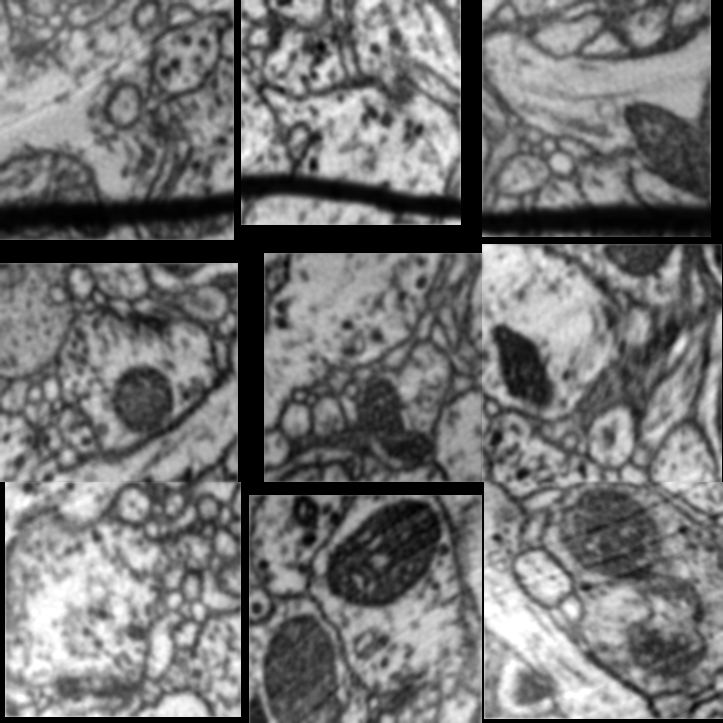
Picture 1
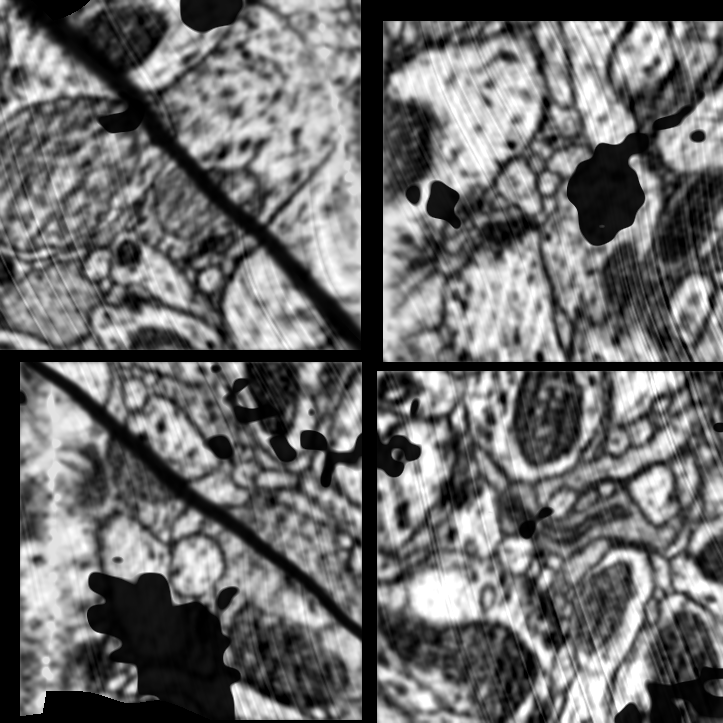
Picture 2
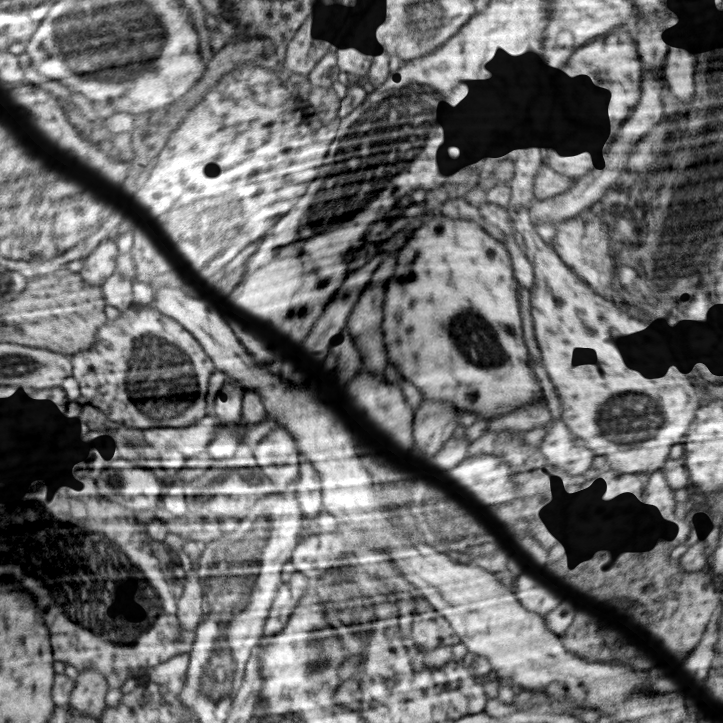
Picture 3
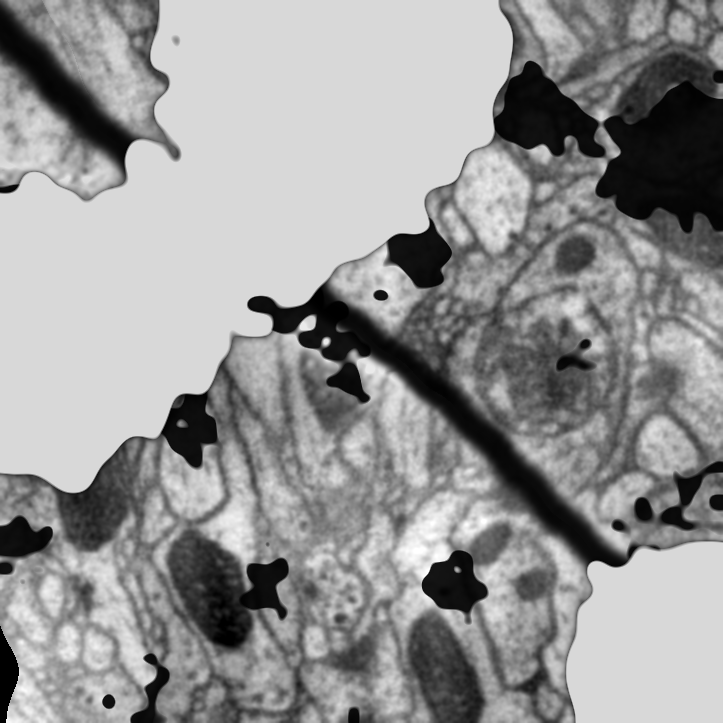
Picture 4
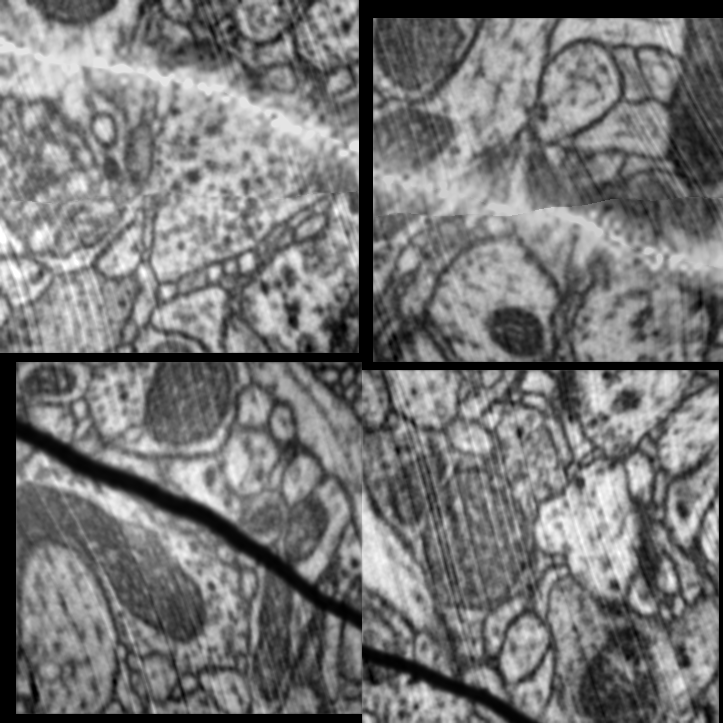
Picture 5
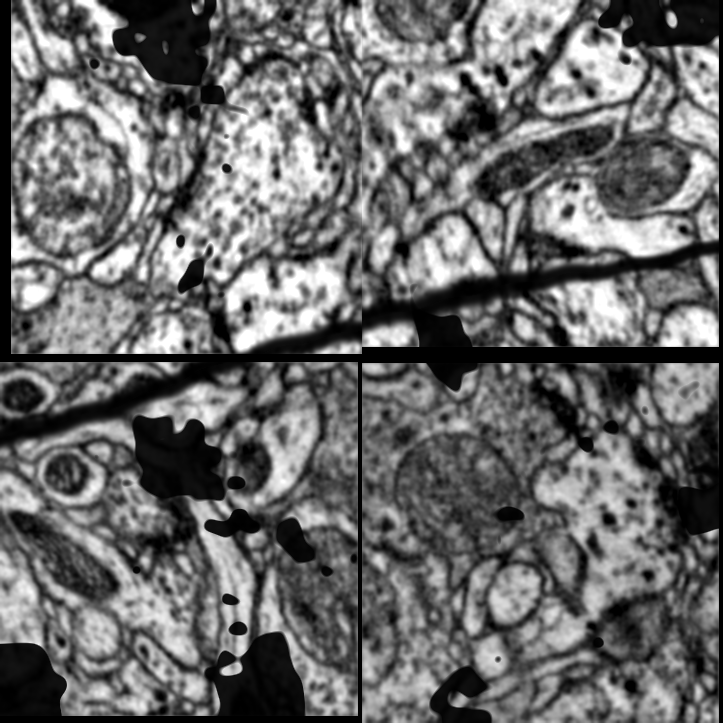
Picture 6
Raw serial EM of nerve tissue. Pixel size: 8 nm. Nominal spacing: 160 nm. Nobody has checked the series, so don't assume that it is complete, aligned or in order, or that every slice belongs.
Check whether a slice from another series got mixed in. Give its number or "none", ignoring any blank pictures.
4

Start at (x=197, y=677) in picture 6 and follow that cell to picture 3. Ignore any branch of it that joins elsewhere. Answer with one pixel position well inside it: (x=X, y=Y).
(x=172, y=674)

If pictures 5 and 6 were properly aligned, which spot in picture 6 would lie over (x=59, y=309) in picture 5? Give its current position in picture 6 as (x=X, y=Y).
(x=56, y=323)

